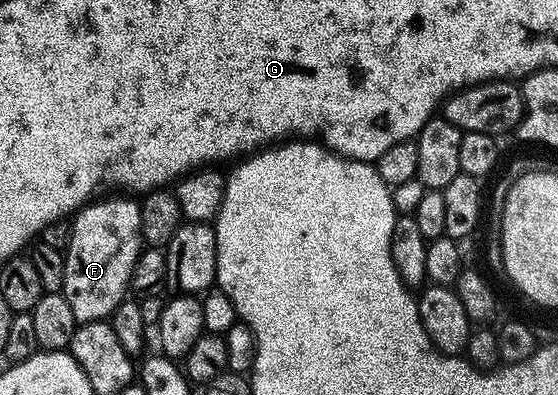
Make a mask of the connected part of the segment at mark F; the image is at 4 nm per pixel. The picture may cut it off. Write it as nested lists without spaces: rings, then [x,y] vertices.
[[[132,197],[124,198],[128,199],[89,202],[71,220],[72,236],[64,252],[66,281],[62,294],[70,301],[77,324],[107,320],[119,303],[125,302],[124,294],[129,294],[142,240],[139,202]]]

